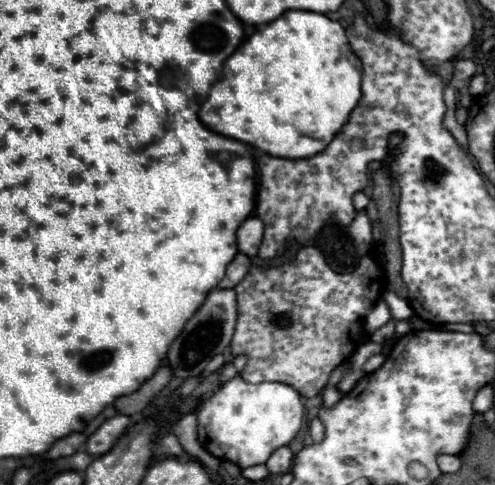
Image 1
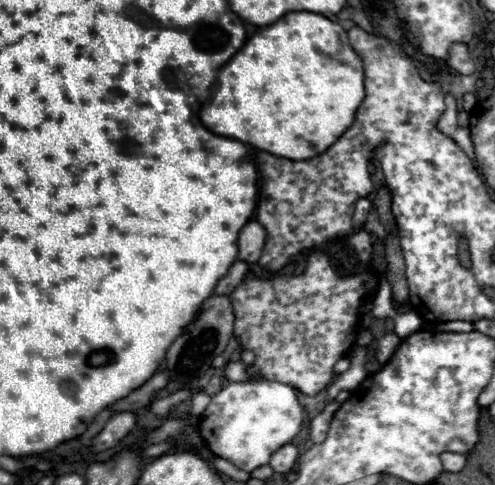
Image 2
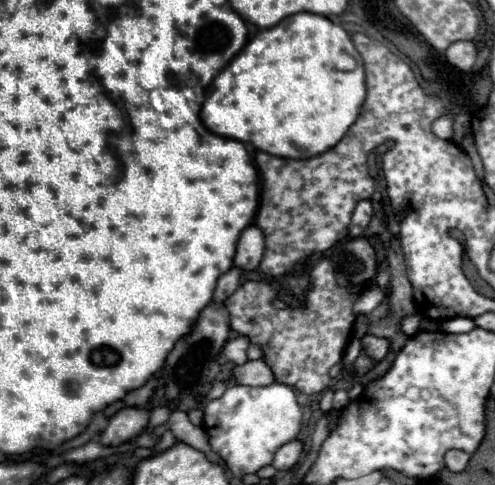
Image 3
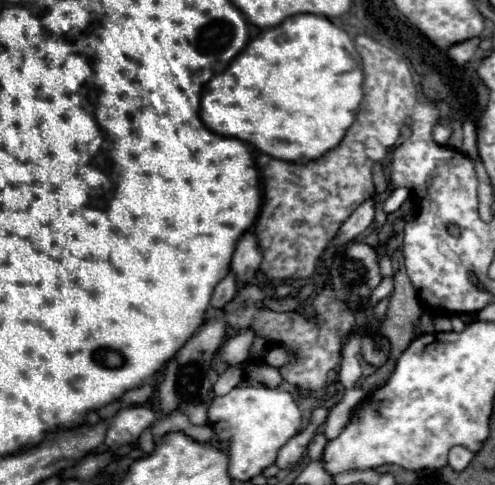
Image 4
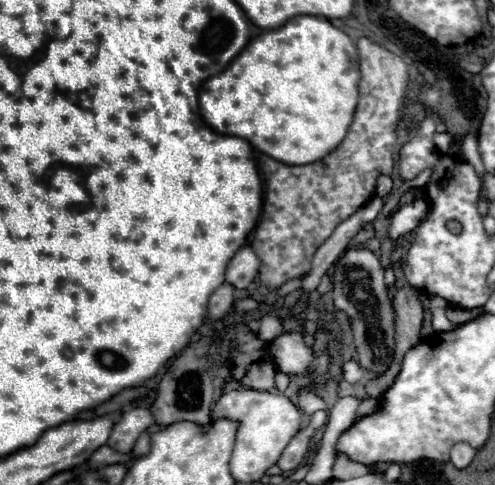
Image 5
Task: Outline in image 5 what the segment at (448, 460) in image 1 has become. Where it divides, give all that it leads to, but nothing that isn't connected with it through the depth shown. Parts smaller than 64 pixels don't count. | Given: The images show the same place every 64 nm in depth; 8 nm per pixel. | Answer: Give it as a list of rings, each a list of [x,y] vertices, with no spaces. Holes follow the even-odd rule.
[[[464,442],[456,444],[456,446],[450,450],[450,462],[452,462],[456,468],[466,468],[466,466],[472,462],[474,456],[476,456],[476,450],[474,450],[470,444],[464,444]]]

